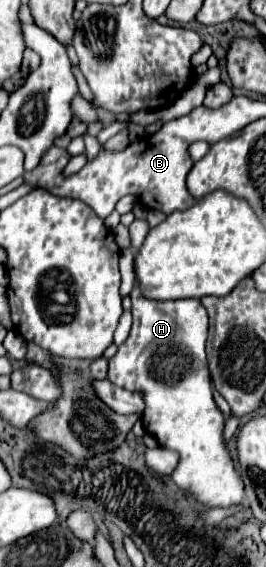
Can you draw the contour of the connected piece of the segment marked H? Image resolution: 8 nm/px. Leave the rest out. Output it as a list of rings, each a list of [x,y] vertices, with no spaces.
[[[134,285],[132,293],[132,331],[128,339],[118,347],[116,355],[110,359],[108,367],[108,381],[116,387],[128,389],[128,391],[142,391],[146,401],[146,411],[142,415],[144,427],[148,433],[154,433],[158,443],[166,449],[174,449],[180,453],[180,465],[172,473],[172,481],[184,489],[190,491],[202,505],[216,509],[216,507],[228,507],[242,503],[244,487],[240,481],[240,475],[234,469],[234,463],[230,459],[230,453],[226,449],[226,443],[222,439],[224,429],[224,415],[218,411],[214,399],[212,399],[212,379],[208,371],[208,359],[206,359],[206,335],[208,335],[208,315],[202,307],[200,299],[176,299],[176,301],[150,301],[142,297],[138,291],[138,285]]]

